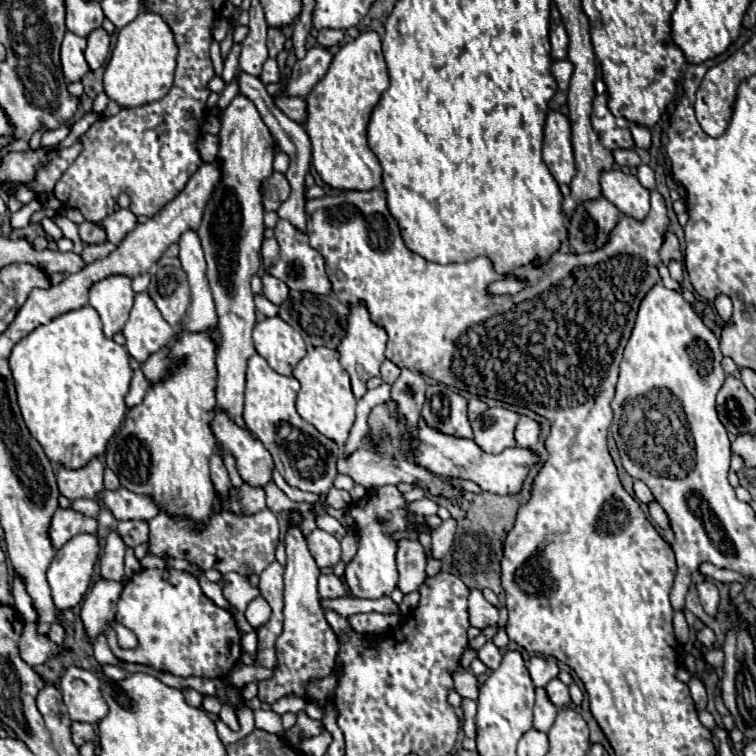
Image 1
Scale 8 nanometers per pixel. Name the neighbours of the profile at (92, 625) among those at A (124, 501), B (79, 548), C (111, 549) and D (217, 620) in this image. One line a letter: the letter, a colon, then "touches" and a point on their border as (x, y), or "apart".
A: apart
B: touches (88, 591)
C: touches (108, 579)
D: touches (117, 602)

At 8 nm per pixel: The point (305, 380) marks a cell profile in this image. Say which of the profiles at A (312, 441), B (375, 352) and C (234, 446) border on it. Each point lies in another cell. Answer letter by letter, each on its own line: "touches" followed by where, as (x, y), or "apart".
A: touches (306, 419)
B: touches (348, 375)
C: apart

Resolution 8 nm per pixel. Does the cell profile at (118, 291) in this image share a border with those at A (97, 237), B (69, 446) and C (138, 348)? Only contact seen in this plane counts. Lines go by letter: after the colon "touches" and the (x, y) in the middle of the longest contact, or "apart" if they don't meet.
A: apart
B: touches (100, 322)
C: touches (129, 312)

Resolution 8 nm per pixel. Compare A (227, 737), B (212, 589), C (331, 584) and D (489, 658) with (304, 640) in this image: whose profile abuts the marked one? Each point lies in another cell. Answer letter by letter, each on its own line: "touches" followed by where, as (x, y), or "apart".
A: apart
B: apart
C: touches (317, 586)
D: apart

